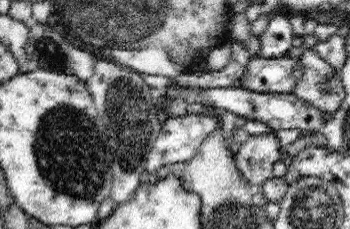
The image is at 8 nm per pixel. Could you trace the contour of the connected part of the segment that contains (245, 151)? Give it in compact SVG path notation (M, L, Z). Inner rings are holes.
M271 134L251 136L233 155L233 162L243 179L255 188L274 177L273 165L280 160L280 146Z

